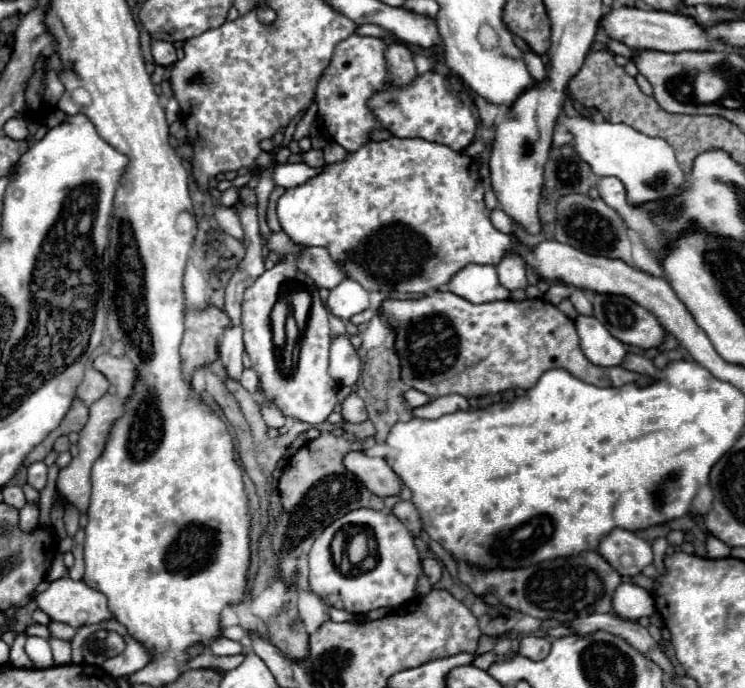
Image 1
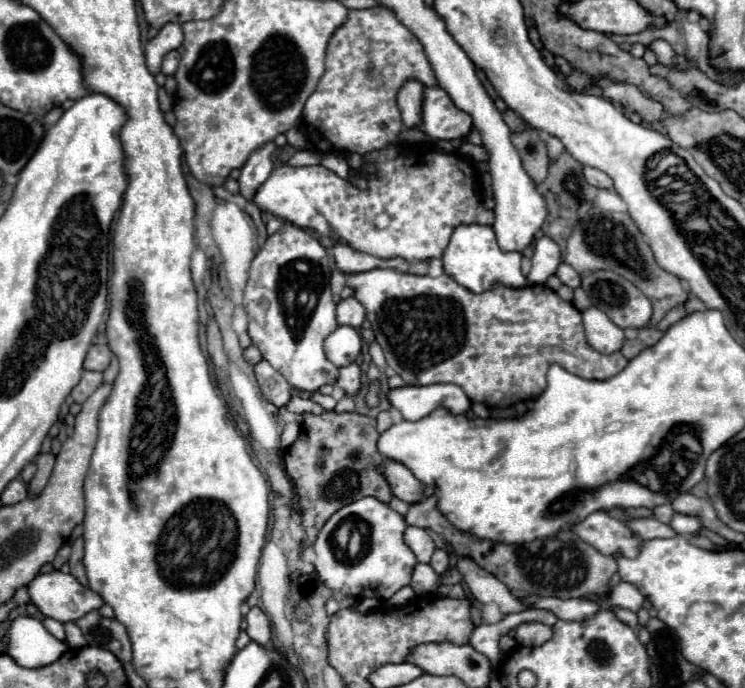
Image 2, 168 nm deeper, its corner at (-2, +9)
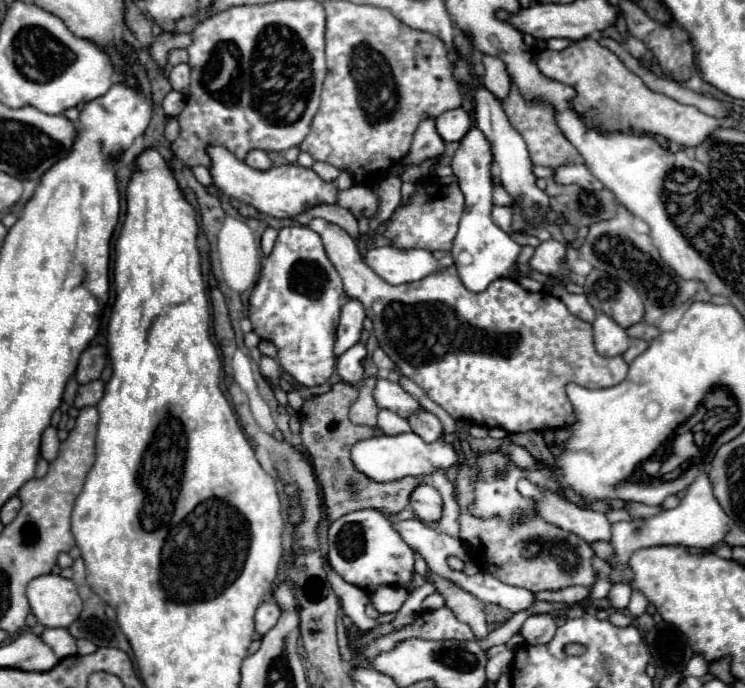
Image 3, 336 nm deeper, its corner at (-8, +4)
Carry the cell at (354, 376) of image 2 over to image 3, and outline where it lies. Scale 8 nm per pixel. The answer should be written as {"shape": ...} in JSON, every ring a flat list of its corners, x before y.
{"shape":[[361,343,353,345,351,349,347,349,339,359,337,359,337,373,339,377,349,383,349,385,357,385,363,379,363,361,367,357,367,351]]}

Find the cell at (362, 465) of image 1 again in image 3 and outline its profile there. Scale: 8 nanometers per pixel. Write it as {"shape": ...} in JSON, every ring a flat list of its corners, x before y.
{"shape":[[421,483,409,497,409,507,425,523,441,519,441,505,441,495,429,483]]}

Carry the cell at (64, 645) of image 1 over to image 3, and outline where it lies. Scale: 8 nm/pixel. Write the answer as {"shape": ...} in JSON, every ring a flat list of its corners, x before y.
{"shape":[[45,629,41,639,55,651,55,655,59,659,65,659,69,655,75,655,77,653,77,643,73,637,69,637,69,631,67,629]]}

